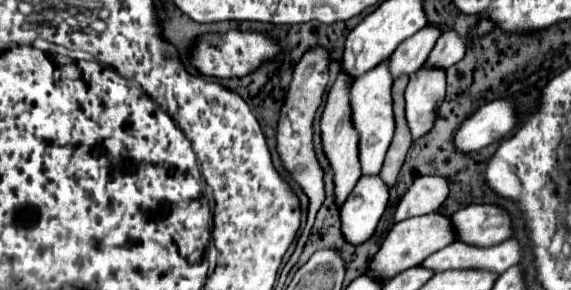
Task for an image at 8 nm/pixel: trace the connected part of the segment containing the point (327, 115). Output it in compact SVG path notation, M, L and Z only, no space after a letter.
M341 71L337 81L333 83L329 97L327 97L327 105L321 117L321 137L323 137L323 149L325 155L335 171L335 195L337 195L337 203L345 203L345 199L349 197L349 193L353 191L357 179L361 177L361 159L359 159L359 133L355 131L355 123L353 123L353 111L351 111L351 77Z

